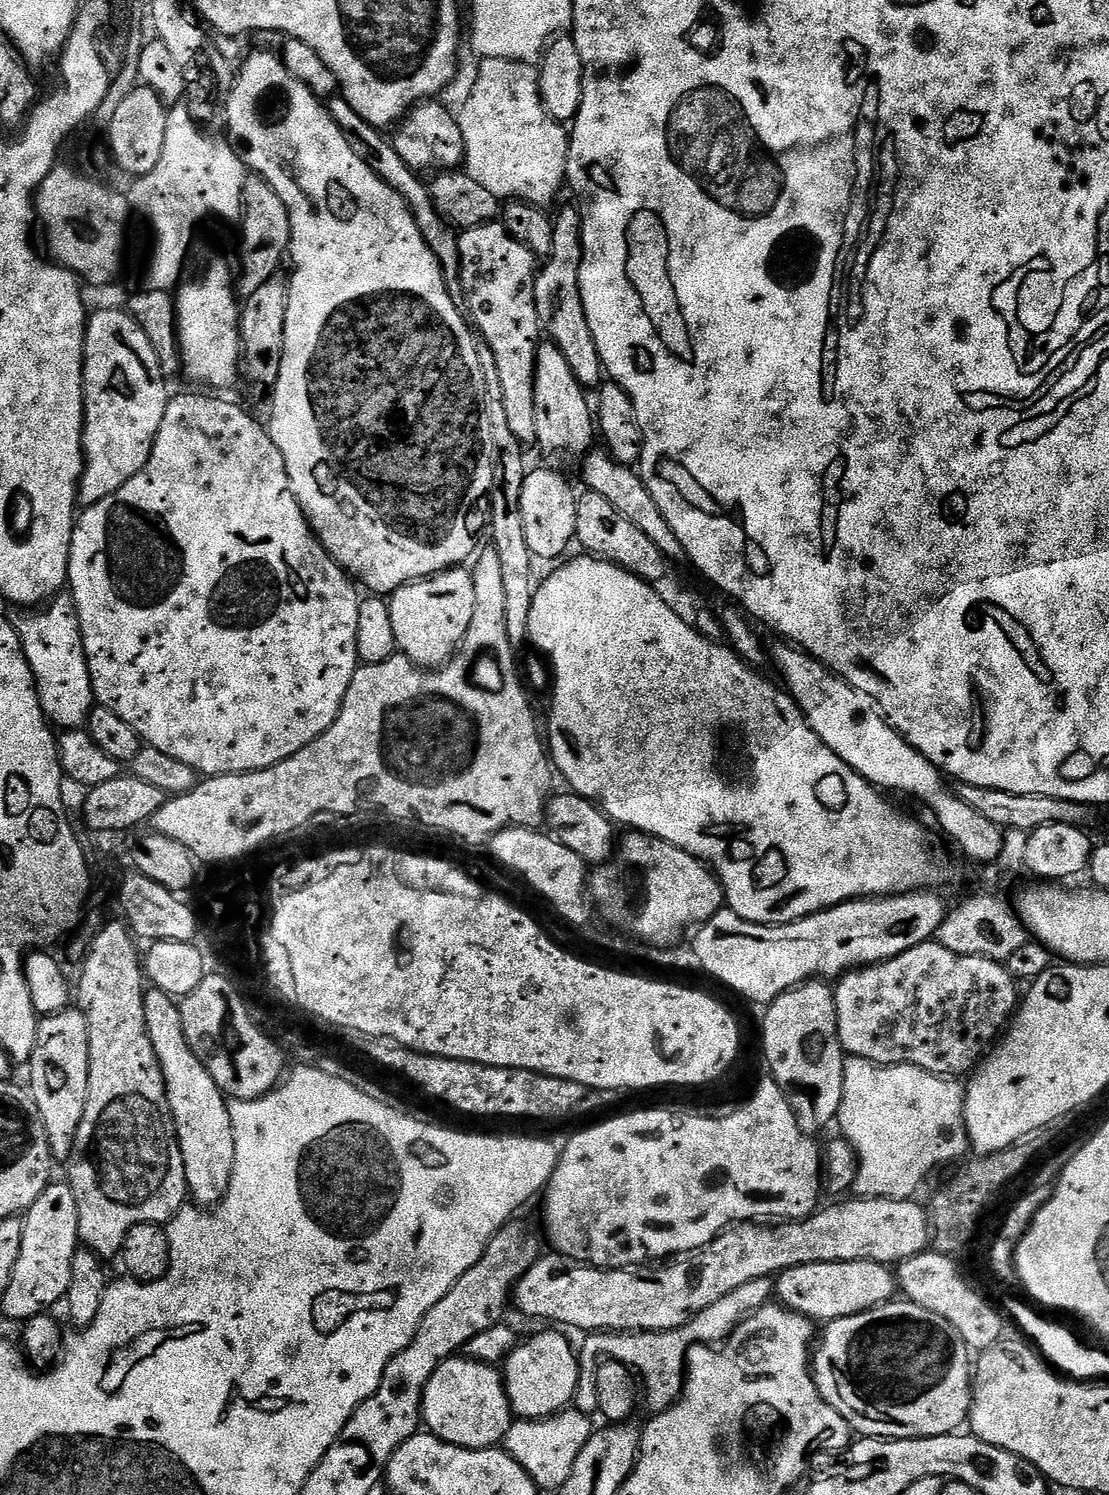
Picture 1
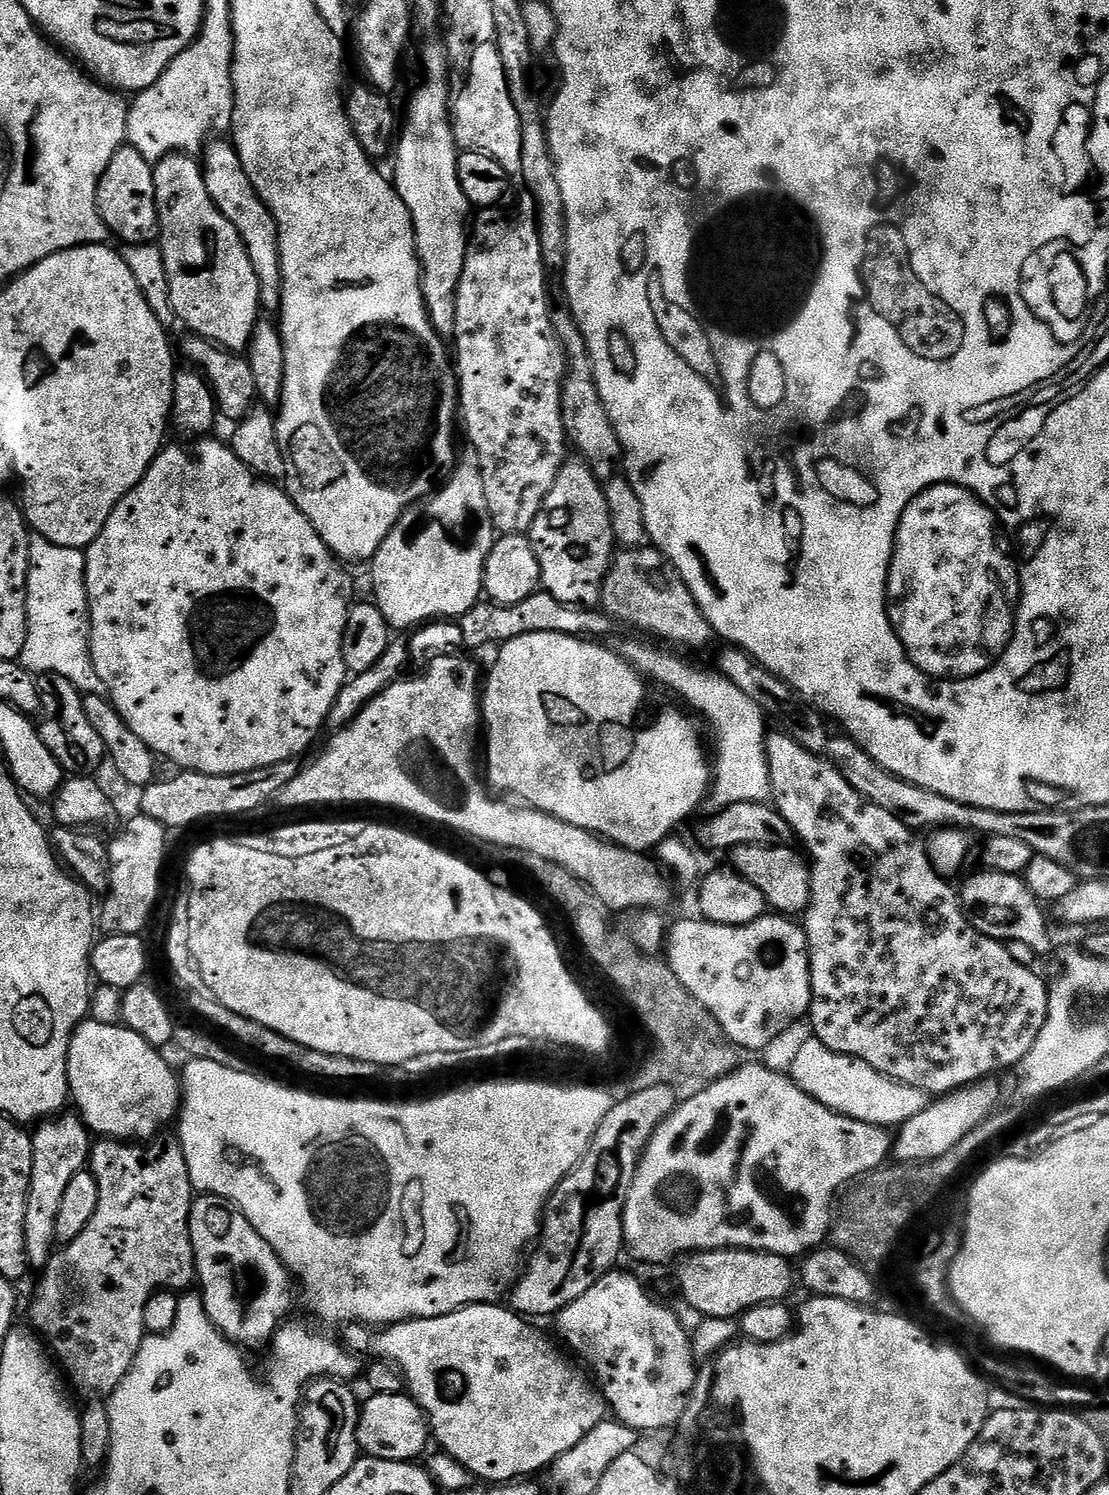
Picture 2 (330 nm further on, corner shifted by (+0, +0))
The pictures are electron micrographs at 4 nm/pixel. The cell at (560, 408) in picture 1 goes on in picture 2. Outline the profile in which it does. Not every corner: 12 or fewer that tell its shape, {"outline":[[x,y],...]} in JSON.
{"outline":[[565,459],[526,533],[543,591],[599,605],[614,555],[605,485]]}

